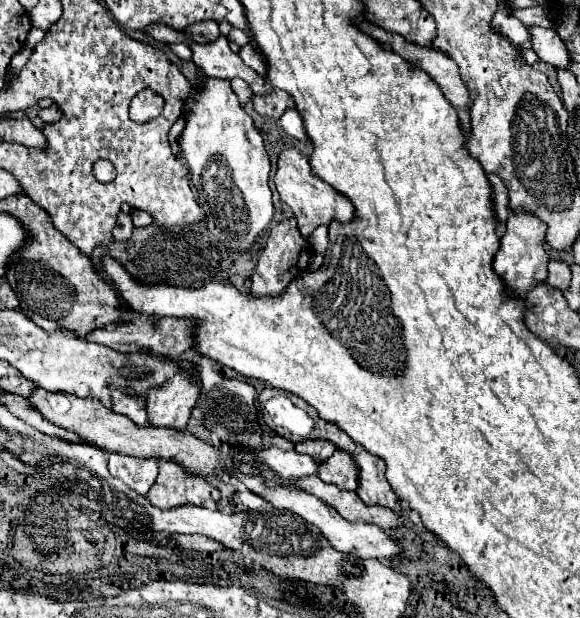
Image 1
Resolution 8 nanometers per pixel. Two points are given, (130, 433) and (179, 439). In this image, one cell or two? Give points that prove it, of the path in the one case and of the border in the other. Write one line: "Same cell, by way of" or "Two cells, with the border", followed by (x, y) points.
Same cell, by way of (156, 441)

